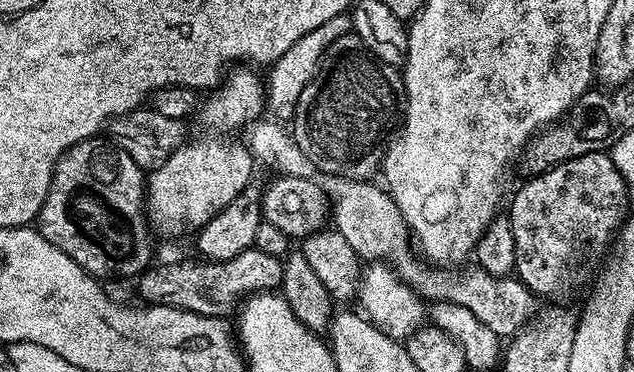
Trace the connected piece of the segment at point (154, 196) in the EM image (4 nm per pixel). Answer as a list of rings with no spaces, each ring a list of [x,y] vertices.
[[[203,135],[200,139],[192,138],[177,148],[164,163],[160,163],[145,179],[145,210],[152,228],[168,231],[175,235],[178,231],[187,231],[204,227],[209,220],[217,217],[233,197],[237,197],[252,182],[251,174],[257,170],[246,142],[235,139],[210,139]]]

